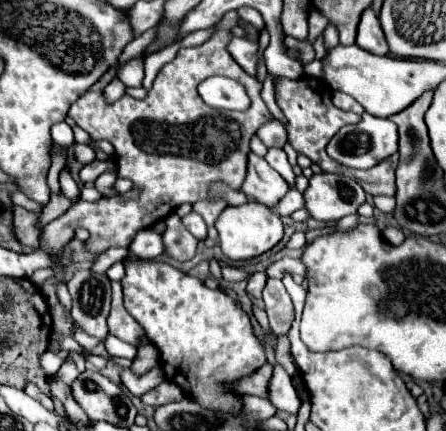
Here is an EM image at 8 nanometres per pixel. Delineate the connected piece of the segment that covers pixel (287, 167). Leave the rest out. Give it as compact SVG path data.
M269 148L265 160L287 180L289 188L295 188L295 172L293 172L293 166L289 164L287 154L285 154L283 150L279 150L279 148Z

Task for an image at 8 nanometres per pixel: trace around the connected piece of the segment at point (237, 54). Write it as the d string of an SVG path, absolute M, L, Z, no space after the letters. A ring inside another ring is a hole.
M233 38L229 44L229 52L235 58L235 62L239 66L243 66L243 70L249 76L257 76L257 62L259 62L259 42L247 40L247 38Z

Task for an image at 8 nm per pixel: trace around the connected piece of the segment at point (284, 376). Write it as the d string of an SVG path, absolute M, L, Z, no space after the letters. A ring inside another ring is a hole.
M281 364L273 366L273 376L271 376L269 388L267 388L267 400L277 410L285 410L291 414L297 414L297 410L299 410L299 396L295 392L295 388L291 386L291 376L285 372L285 368Z

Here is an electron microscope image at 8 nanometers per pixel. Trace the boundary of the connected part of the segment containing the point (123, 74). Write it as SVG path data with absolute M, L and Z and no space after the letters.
M133 58L129 60L127 64L123 64L117 72L119 80L125 84L125 86L133 86L133 88L139 88L141 82L143 82L143 60L141 58Z

